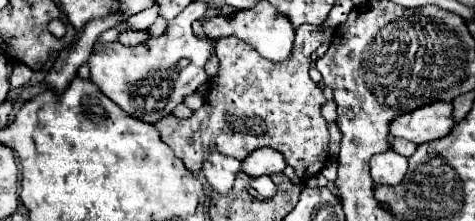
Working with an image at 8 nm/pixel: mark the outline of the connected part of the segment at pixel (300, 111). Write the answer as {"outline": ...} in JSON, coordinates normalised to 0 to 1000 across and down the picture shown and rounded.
{"outline":[[[655,109],[621,127],[621,190],[600,281],[566,281],[549,262],[537,217],[495,154],[461,172],[453,244],[461,262],[461,326],[444,353],[444,416],[427,480],[402,534],[377,543],[364,516],[326,561],[339,633],[360,661],[373,715],[385,724],[402,778],[423,769],[432,697],[457,679],[474,706],[512,724],[537,670],[566,661],[596,697],[600,733],[617,751],[638,814],[676,778],[693,724],[693,588],[676,525],[676,480],[688,462],[676,398],[651,353],[655,244],[701,163],[697,127],[672,136]]]}

